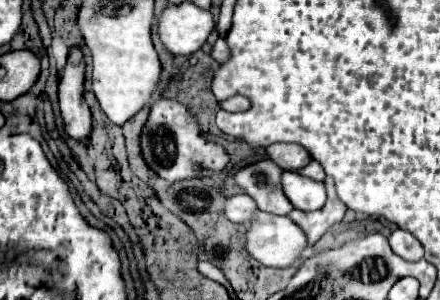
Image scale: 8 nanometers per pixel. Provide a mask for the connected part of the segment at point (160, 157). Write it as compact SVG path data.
M161 98L157 104L153 104L141 134L141 150L149 168L153 168L161 178L169 182L197 176L199 168L223 170L229 162L229 154L221 146L203 138L197 120L187 112L187 108L169 98Z

